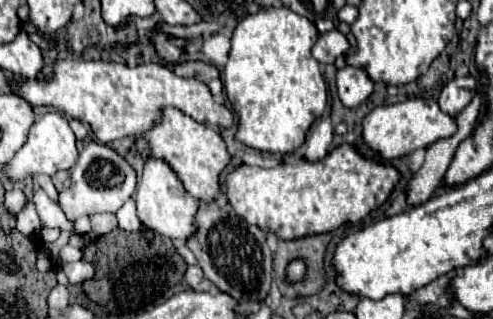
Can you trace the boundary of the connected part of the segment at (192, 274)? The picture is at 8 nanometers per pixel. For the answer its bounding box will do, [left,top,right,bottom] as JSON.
[184,266,212,290]

